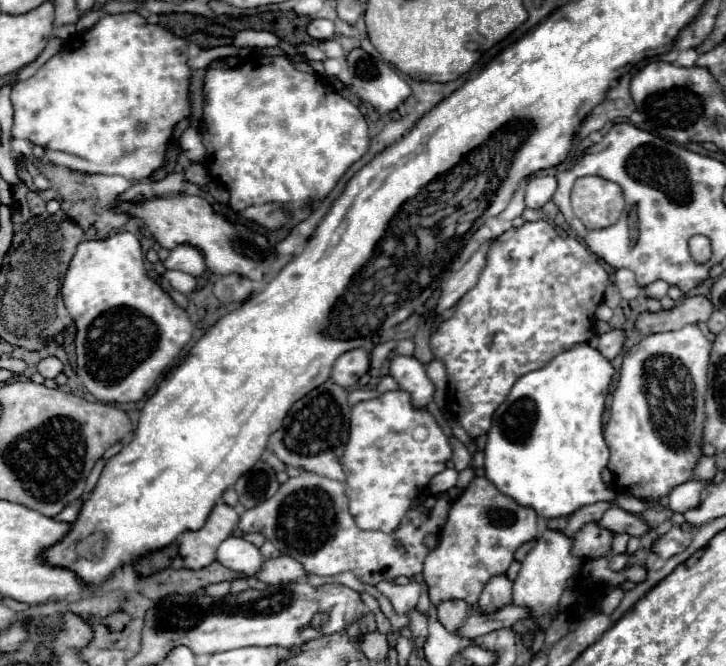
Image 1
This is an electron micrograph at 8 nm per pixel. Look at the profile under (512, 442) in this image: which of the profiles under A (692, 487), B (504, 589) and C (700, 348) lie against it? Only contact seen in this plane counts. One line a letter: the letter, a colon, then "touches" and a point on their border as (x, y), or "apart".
A: apart
B: apart
C: touches (607, 445)

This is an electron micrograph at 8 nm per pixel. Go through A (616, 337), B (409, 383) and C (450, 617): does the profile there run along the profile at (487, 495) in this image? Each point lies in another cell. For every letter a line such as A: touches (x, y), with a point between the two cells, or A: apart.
A: apart
B: apart
C: touches (455, 599)

